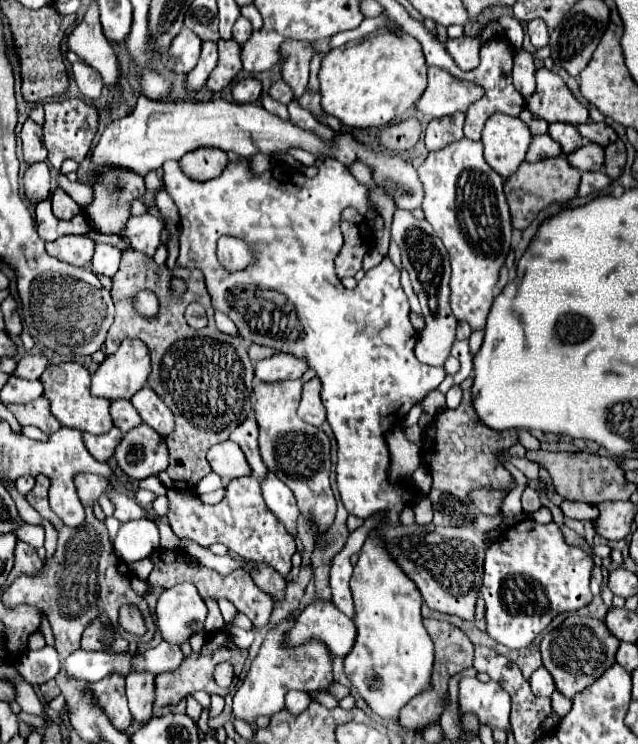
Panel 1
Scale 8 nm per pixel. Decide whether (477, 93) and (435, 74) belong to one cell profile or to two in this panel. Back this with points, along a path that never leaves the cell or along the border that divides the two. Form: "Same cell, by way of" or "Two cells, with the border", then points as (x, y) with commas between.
Same cell, by way of (453, 92)

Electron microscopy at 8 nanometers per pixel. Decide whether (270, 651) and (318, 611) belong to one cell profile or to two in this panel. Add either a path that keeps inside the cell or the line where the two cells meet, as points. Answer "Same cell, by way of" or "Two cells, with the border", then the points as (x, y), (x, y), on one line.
Two cells, with the border (294, 620), (294, 626), (284, 635), (284, 647), (292, 649), (292, 647), (304, 646), (306, 643), (319, 641), (327, 647), (332, 659)

